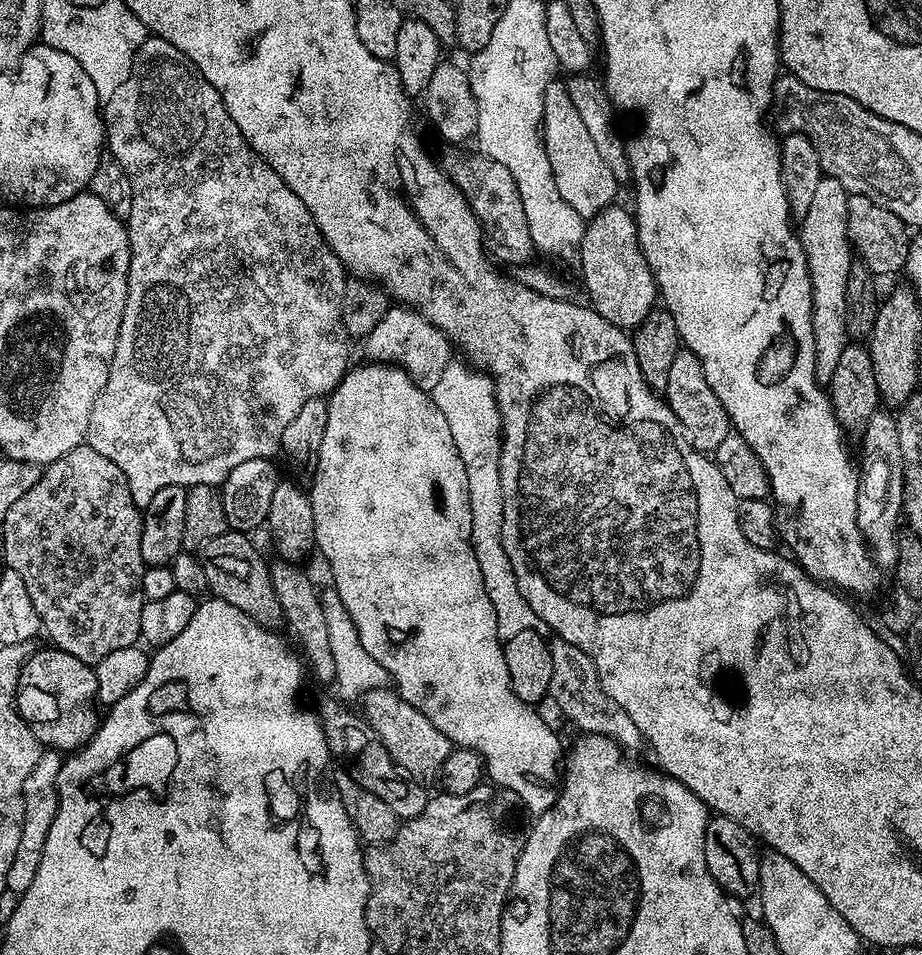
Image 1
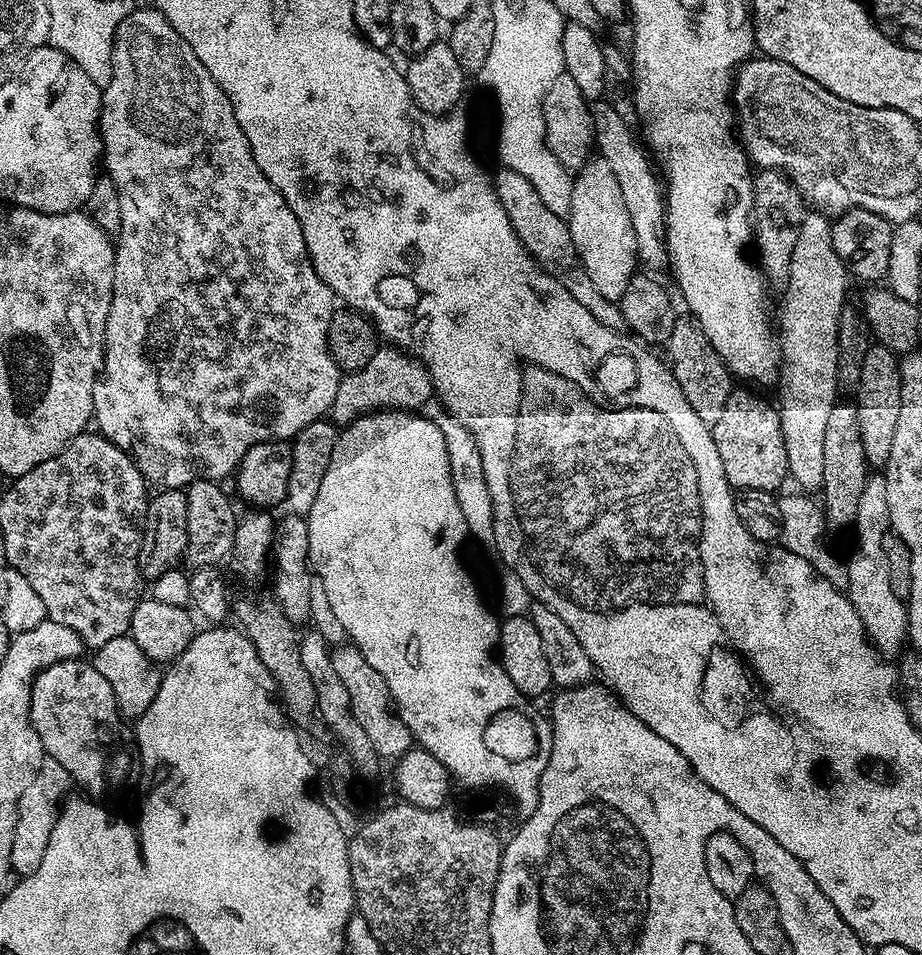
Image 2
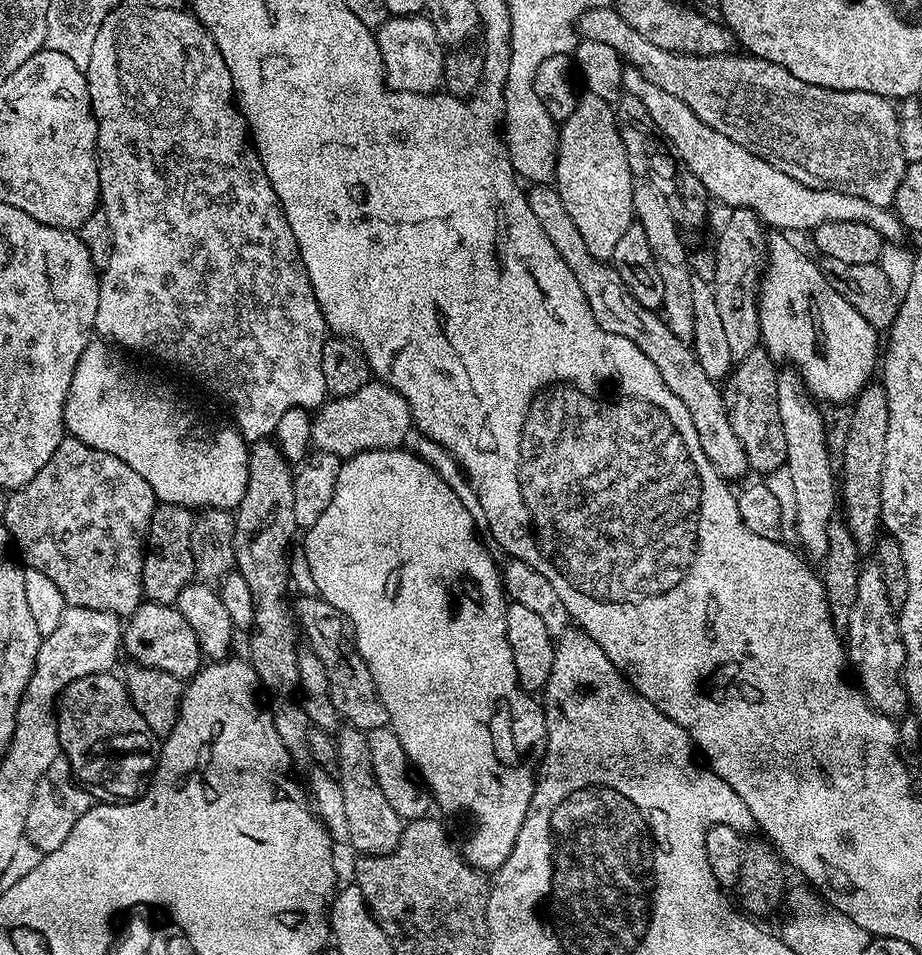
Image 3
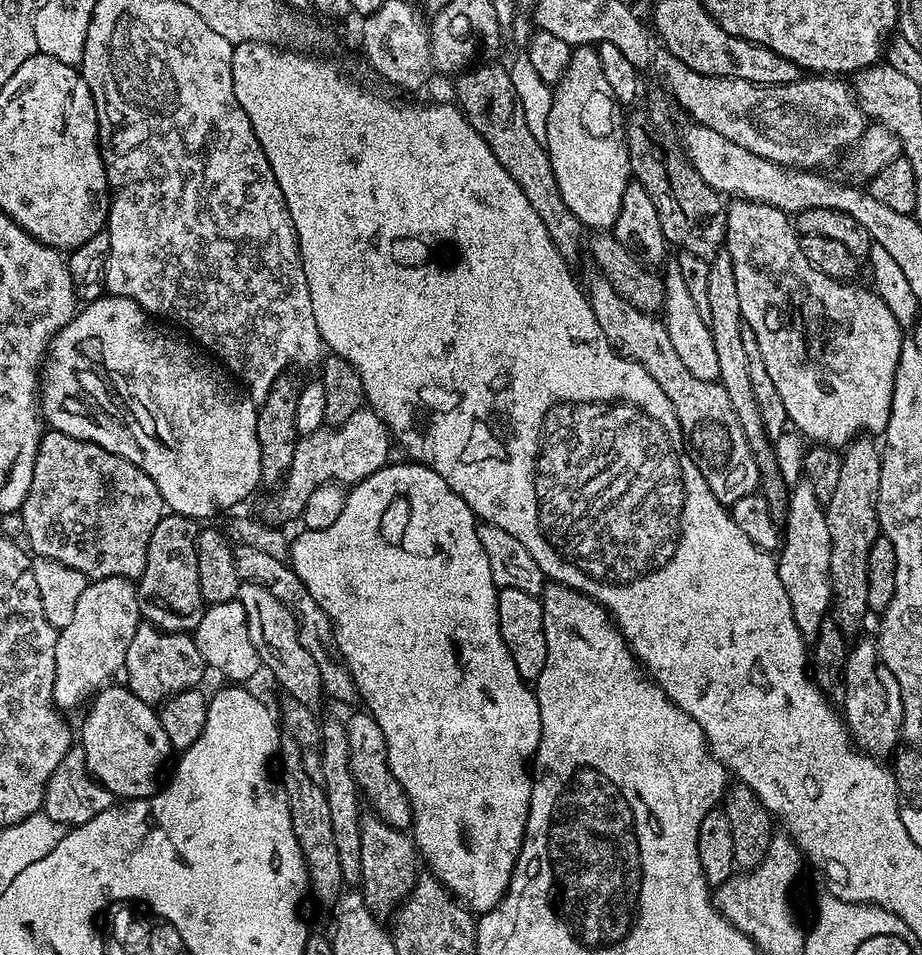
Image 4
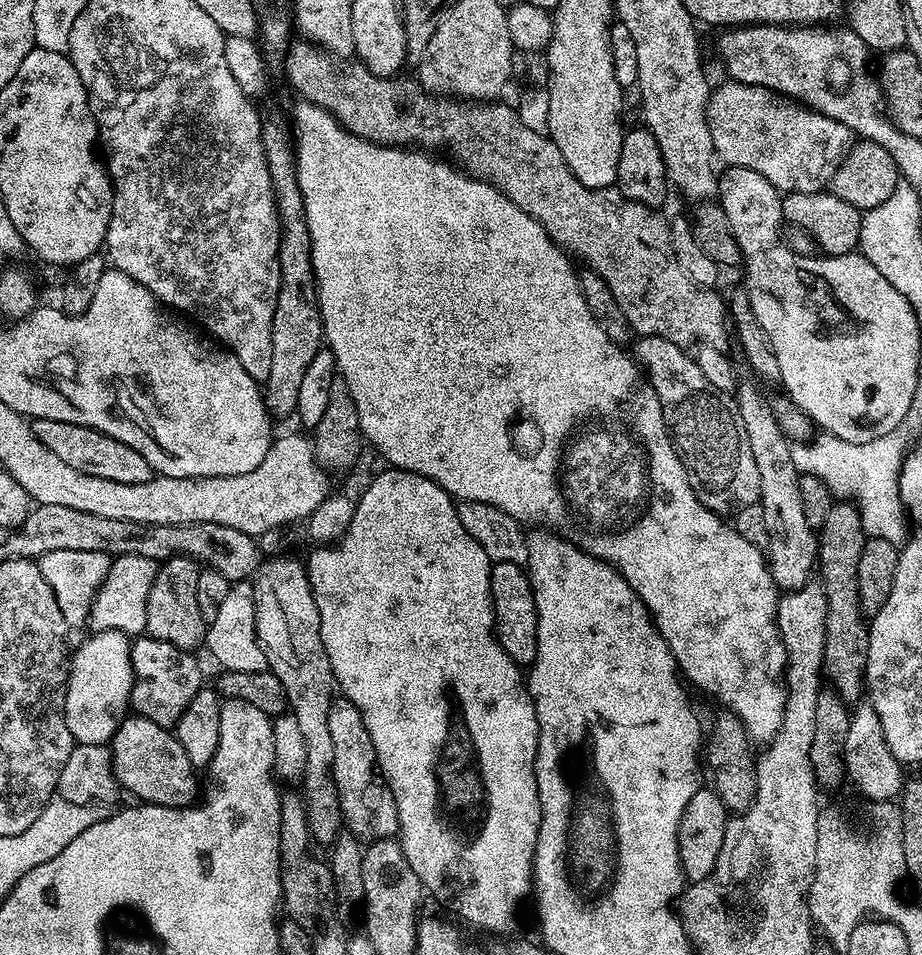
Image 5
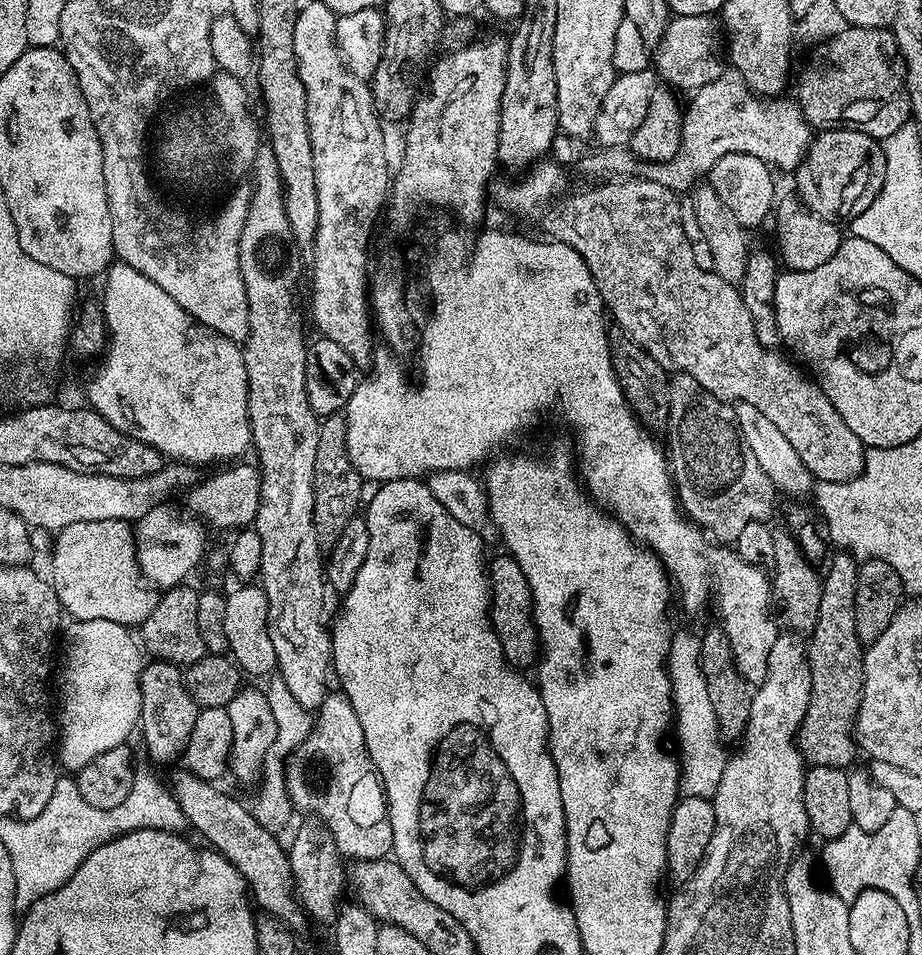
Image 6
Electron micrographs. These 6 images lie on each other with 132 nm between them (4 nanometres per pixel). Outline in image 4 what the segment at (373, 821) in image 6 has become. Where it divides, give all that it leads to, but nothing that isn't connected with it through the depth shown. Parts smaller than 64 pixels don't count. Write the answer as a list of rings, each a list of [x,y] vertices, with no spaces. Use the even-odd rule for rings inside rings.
[[[359,710],[352,717],[347,717],[348,741],[350,742],[350,766],[356,779],[356,787],[360,789],[363,799],[373,813],[385,820],[391,828],[408,830],[412,827],[412,807],[408,796],[402,790],[398,778],[388,765],[386,738],[382,738],[382,729],[378,722],[364,710]],[[368,799],[368,800],[367,800]]]

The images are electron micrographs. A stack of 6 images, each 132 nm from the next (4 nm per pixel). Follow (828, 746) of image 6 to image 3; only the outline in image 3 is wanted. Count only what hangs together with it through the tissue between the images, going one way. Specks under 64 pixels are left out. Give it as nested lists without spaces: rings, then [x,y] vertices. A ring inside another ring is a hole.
[[[883,383],[867,384],[851,401],[850,407],[850,434],[842,453],[844,461],[838,464],[838,496],[842,501],[842,519],[848,525],[857,548],[867,550],[875,545],[882,528],[880,491],[882,470],[886,466],[886,430],[890,427],[890,406]]]

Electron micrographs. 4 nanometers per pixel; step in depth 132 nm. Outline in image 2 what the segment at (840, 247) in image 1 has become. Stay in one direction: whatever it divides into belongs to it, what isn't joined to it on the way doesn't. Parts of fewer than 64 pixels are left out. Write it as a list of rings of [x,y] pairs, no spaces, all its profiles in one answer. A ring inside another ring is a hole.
[[[808,210],[804,213],[804,221],[802,222],[802,230],[798,234],[798,242],[794,246],[794,254],[790,257],[790,274],[788,275],[788,283],[783,285],[784,301],[780,304],[780,320],[778,316],[778,339],[780,342],[780,374],[778,377],[778,389],[780,388],[780,404],[778,403],[778,411],[780,414],[780,425],[782,426],[782,434],[786,442],[786,458],[788,459],[788,475],[794,481],[797,489],[803,490],[808,494],[819,493],[822,489],[822,458],[824,457],[826,421],[830,418],[830,410],[838,402],[838,322],[842,310],[846,306],[844,300],[848,296],[848,280],[850,281],[850,273],[845,268],[842,258],[838,258],[838,250],[834,250],[834,238],[832,237],[831,219],[827,220],[825,213],[820,210]]]

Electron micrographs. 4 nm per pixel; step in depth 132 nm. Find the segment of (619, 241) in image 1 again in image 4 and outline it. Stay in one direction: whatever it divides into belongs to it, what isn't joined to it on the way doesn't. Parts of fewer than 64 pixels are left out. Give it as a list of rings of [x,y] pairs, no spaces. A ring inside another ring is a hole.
[[[591,44],[573,47],[564,76],[554,85],[552,109],[546,126],[546,147],[554,178],[558,178],[558,190],[562,190],[566,206],[574,210],[588,230],[608,230],[615,225],[622,206],[622,194],[626,194],[626,186],[630,183],[628,139],[624,136],[626,116],[620,112],[623,112],[622,106],[606,83],[606,74],[602,74],[602,62],[598,62],[596,48]]]

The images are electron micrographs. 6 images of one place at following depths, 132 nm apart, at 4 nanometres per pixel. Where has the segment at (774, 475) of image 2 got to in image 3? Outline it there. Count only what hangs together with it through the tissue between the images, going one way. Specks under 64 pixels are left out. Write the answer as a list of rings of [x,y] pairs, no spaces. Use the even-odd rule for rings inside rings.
[[[764,347],[750,350],[746,358],[742,358],[728,373],[722,384],[724,393],[724,405],[726,406],[726,418],[730,420],[730,426],[738,442],[742,442],[742,450],[746,450],[746,462],[754,473],[767,474],[783,469],[788,463],[786,458],[786,434],[782,431],[782,417],[778,415],[778,375],[777,361],[769,356]]]

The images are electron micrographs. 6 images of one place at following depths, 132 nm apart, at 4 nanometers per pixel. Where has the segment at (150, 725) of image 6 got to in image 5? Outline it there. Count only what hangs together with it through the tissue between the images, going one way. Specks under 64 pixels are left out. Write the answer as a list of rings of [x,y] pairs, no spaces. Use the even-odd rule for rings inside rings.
[[[147,634],[135,637],[131,645],[133,677],[130,704],[135,715],[150,718],[150,722],[158,722],[158,726],[163,728],[175,729],[178,718],[182,718],[182,710],[190,706],[194,694],[198,694],[205,683],[200,664],[195,660],[197,657]]]

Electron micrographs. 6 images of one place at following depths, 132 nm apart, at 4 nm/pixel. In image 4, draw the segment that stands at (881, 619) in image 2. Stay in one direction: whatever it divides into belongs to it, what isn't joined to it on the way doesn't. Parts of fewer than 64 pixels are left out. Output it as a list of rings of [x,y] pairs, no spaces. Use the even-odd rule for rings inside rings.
[[[859,640],[849,647],[846,658],[842,719],[860,751],[877,758],[891,757],[897,751],[896,743],[901,743],[904,730],[902,694],[894,674],[890,674],[880,658],[877,641]]]

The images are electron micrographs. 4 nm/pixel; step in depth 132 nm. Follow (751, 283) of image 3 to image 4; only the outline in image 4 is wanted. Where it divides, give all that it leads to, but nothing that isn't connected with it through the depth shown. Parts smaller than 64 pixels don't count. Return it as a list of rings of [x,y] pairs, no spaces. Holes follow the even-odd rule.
[[[721,250],[712,257],[708,269],[710,279],[706,298],[710,301],[710,318],[707,322],[714,334],[714,346],[718,353],[718,370],[720,371],[718,383],[730,397],[734,414],[738,414],[738,422],[742,426],[742,434],[746,434],[746,442],[754,454],[756,465],[760,467],[759,487],[762,489],[762,495],[772,507],[772,511],[780,514],[787,509],[790,488],[780,473],[773,441],[762,426],[762,414],[754,398],[754,382],[750,382],[750,358],[746,358],[746,350],[742,346],[742,330],[746,325],[742,318],[742,306],[738,306],[738,285],[734,279],[734,262],[727,250]]]

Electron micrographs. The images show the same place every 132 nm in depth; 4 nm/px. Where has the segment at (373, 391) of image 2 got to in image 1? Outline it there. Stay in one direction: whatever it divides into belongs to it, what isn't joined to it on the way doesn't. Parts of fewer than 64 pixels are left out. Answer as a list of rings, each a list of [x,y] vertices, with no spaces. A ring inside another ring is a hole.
[[[407,306],[388,307],[386,314],[382,314],[382,322],[378,322],[378,326],[374,326],[374,330],[370,330],[370,334],[363,337],[362,344],[364,344],[363,359],[365,361],[401,368],[423,392],[429,394],[434,390],[434,385],[442,378],[446,366],[453,363],[454,360],[454,356],[452,356],[454,345],[448,339],[448,335],[435,328],[421,312]]]

